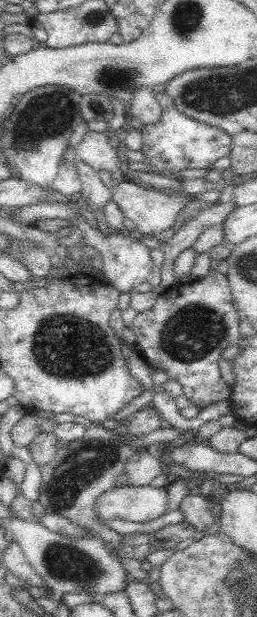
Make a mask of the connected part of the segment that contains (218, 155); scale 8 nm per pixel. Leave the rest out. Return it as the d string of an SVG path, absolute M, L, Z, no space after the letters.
M167 94L160 95L159 101L162 108L159 122L139 126L143 143L140 151L144 155L141 165L147 166L147 169L143 170L183 182L185 177L180 175L181 172L188 169L209 170L218 159L229 157L233 143L229 134L187 117Z

